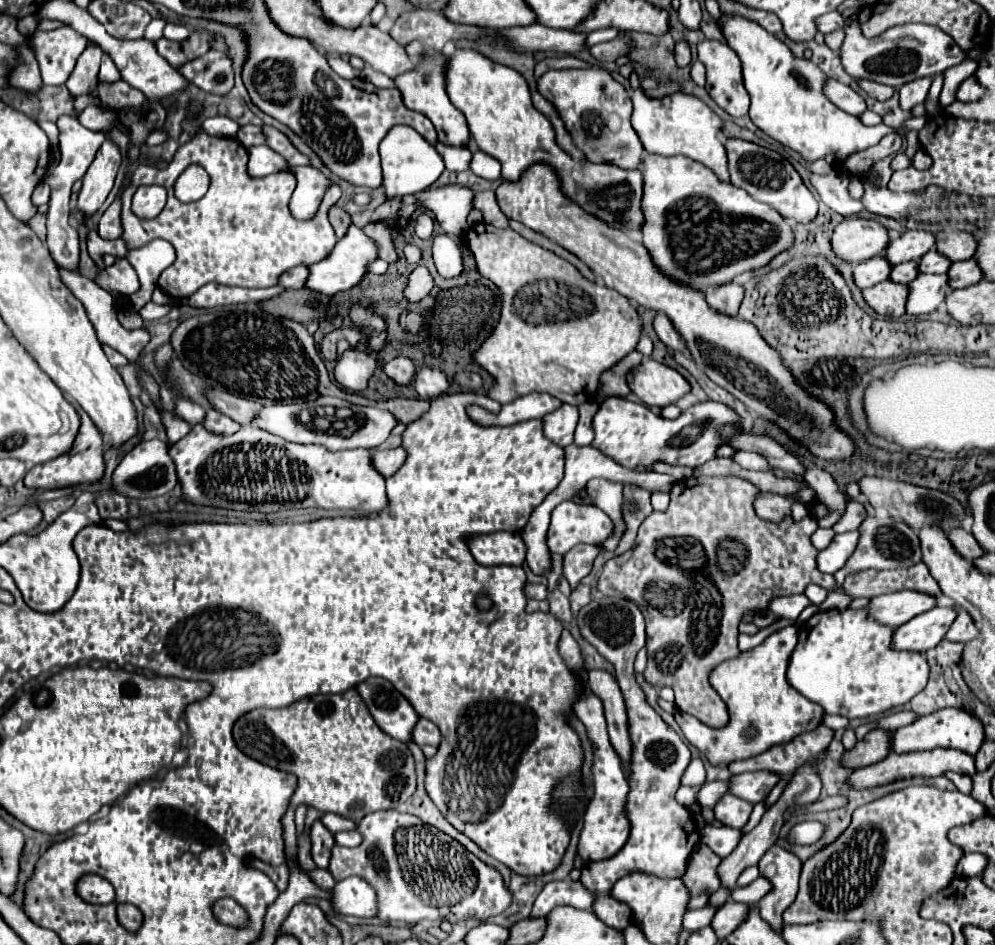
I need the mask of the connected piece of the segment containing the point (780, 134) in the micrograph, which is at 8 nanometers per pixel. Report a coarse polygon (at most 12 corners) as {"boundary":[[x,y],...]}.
{"boundary":[[739,16],[721,32],[743,62],[749,118],[815,162],[879,144],[823,94],[829,78]]}

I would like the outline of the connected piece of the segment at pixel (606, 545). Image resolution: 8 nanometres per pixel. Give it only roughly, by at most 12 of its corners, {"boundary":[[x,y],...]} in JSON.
{"boundary":[[603,478],[587,482],[585,492],[613,520],[601,550],[615,550],[625,534],[623,486]]}

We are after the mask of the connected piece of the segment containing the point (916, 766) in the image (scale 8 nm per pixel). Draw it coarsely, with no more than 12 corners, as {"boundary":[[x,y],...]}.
{"boundary":[[961,750],[889,754],[857,768],[847,784],[875,788],[901,778],[973,776],[975,758]]}

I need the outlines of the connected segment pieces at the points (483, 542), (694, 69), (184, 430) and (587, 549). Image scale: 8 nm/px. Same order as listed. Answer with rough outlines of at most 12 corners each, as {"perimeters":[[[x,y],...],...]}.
{"perimeters":[[[519,532],[469,536],[467,546],[483,566],[521,566]],[[700,61],[693,63],[690,75],[697,85],[704,87],[706,69]],[[173,412],[163,414],[169,444],[179,442],[191,428]],[[577,544],[563,554],[563,576],[575,588],[591,572],[599,546]]]}

